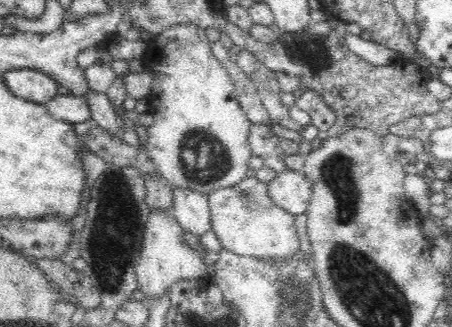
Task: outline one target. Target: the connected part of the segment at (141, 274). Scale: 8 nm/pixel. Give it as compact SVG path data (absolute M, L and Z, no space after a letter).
M172 208L169 210L152 210L149 213L144 235L140 259L134 265L138 290L145 294L144 305L147 307L161 295L168 294L170 287L177 281L202 278L208 276L209 266L196 250L192 250L184 238L184 230L174 217Z

